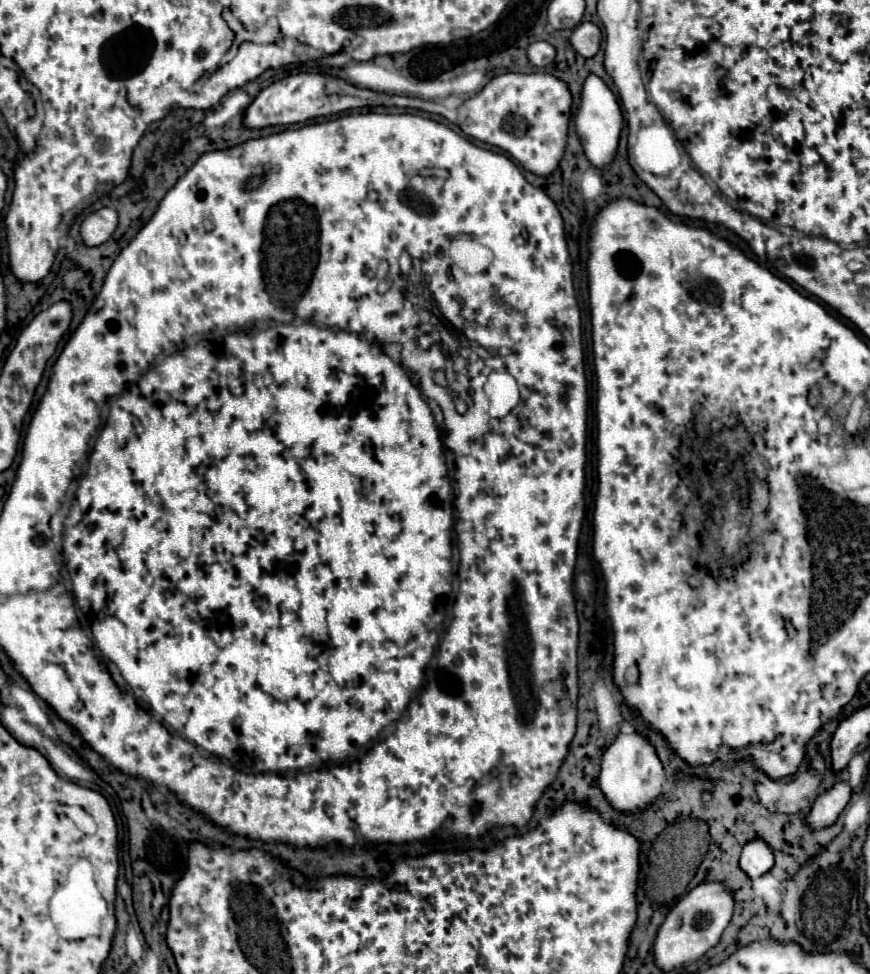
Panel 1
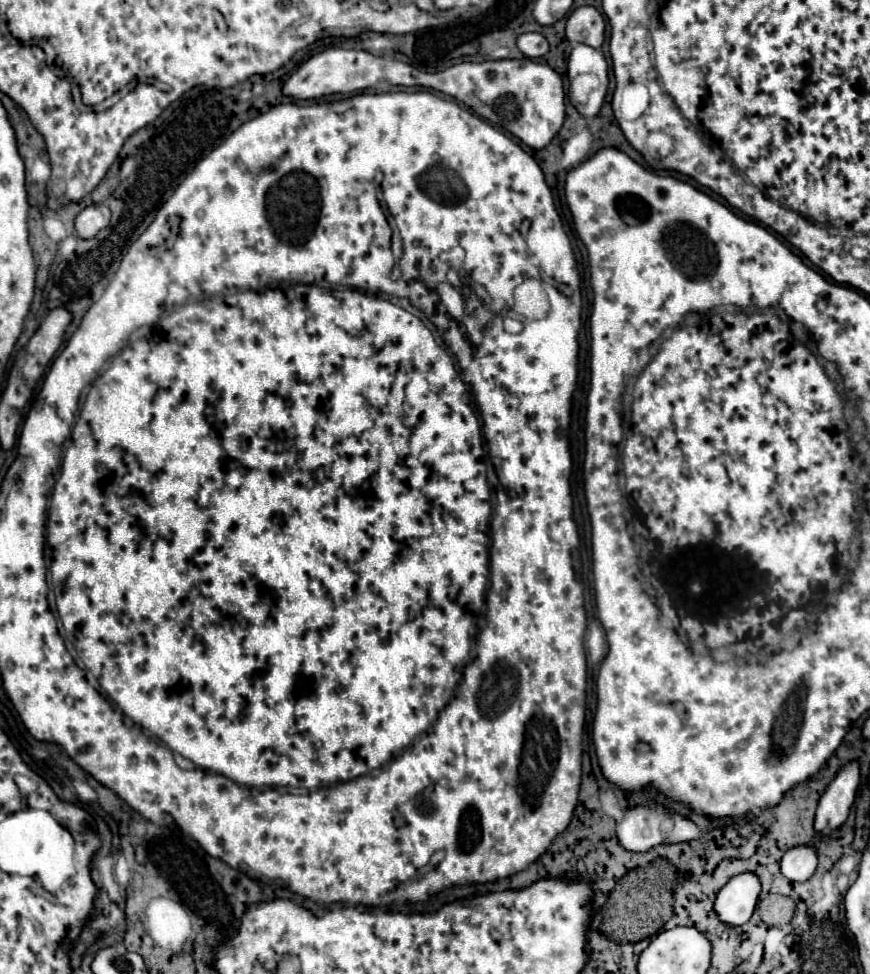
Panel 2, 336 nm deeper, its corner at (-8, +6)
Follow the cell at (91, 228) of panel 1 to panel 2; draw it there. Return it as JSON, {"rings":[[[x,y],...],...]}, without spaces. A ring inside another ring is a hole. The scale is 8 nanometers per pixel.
{"rings":[[[89,205],[85,207],[77,219],[75,219],[75,229],[77,235],[83,239],[95,237],[103,227],[107,227],[111,221],[111,209],[107,205]]]}

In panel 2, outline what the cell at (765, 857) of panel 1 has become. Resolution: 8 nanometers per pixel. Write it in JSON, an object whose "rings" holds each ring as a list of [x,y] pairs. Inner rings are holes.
{"rings":[[[739,873],[717,893],[715,911],[727,925],[743,925],[751,919],[761,893],[761,881],[755,873]]]}

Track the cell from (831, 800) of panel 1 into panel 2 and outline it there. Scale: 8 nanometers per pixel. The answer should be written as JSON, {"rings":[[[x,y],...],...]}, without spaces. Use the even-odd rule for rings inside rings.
{"rings":[[[813,845],[791,847],[781,859],[781,873],[791,881],[807,881],[817,869],[817,851]]]}

